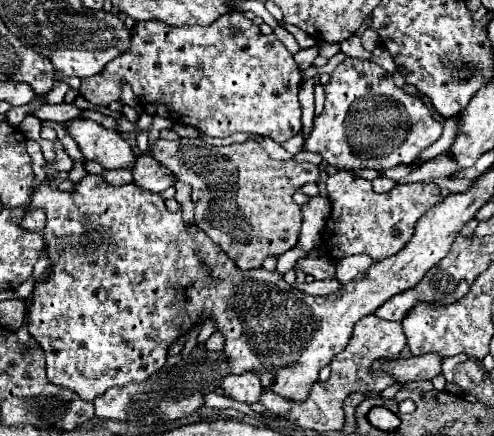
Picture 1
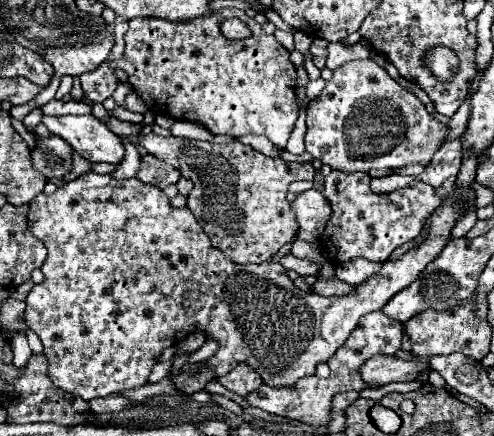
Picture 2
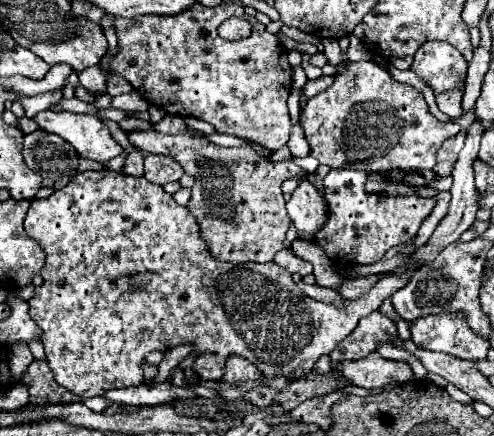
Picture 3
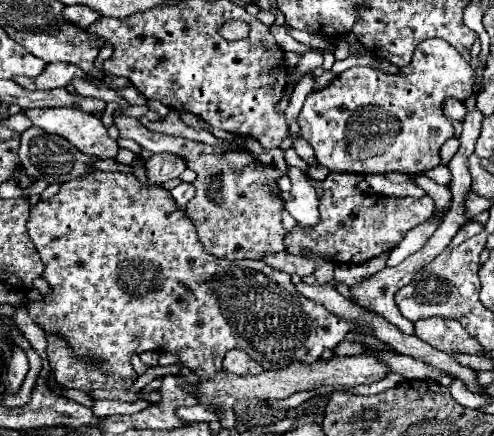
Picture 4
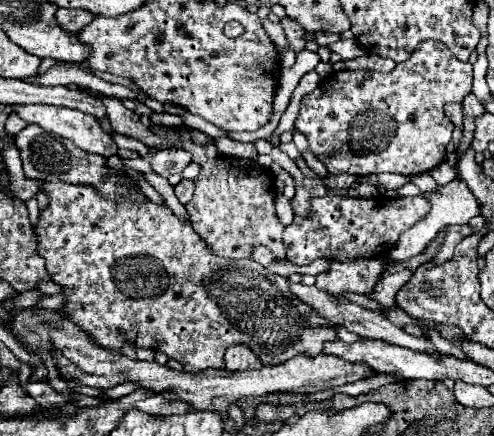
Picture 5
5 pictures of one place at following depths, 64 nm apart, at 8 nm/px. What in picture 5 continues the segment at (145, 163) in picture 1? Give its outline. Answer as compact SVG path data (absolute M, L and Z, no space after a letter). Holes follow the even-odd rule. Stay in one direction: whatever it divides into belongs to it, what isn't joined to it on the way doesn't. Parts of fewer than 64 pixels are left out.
M164 148L152 158L152 170L160 176L170 176L182 172L190 164L190 154L184 148Z

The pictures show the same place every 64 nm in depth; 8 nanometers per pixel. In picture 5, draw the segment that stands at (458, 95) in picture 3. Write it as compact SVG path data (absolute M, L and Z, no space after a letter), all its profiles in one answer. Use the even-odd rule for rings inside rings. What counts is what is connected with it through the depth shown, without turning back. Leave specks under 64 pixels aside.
M446 104L444 110L446 110L446 116L450 118L450 122L452 122L456 128L462 128L462 118L464 118L462 106L460 106L460 104Z

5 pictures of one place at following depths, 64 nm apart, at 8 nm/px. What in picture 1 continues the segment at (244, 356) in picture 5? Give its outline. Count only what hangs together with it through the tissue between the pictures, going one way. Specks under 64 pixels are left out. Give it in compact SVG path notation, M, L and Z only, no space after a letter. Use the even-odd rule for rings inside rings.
M244 372L244 374L230 374L222 380L222 388L224 392L240 402L252 404L260 398L262 392L262 384L260 378L254 372Z

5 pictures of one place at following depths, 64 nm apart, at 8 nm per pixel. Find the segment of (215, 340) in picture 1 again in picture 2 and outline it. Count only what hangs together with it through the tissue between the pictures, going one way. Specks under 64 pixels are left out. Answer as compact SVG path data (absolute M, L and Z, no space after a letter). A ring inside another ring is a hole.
M206 340L200 349L190 354L189 362L194 364L208 359L217 349L218 343L215 340Z

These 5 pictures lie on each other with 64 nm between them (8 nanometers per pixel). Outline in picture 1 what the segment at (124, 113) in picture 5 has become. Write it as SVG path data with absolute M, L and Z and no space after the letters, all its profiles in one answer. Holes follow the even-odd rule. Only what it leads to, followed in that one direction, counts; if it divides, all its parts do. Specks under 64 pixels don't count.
M158 138L152 142L152 154L158 162L168 166L178 180L188 182L192 186L192 202L196 206L194 218L198 228L202 228L210 236L210 240L218 244L236 262L238 268L248 270L248 268L262 266L266 256L284 254L286 250L296 246L302 214L300 214L300 206L292 202L292 194L306 182L318 182L318 176L320 176L318 166L308 162L296 162L296 160L286 160L286 162L272 160L256 142L210 146L200 138L196 140Z

